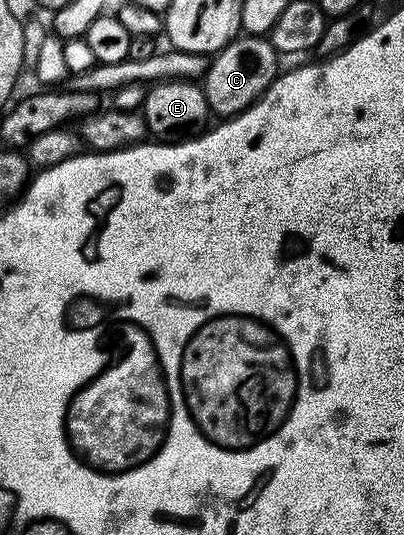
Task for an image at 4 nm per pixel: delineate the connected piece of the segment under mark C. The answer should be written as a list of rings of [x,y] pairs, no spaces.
[[[240,35],[219,50],[207,62],[207,72],[201,77],[201,86],[210,112],[216,118],[226,119],[244,113],[262,97],[281,72],[281,54],[271,46],[266,36]]]

